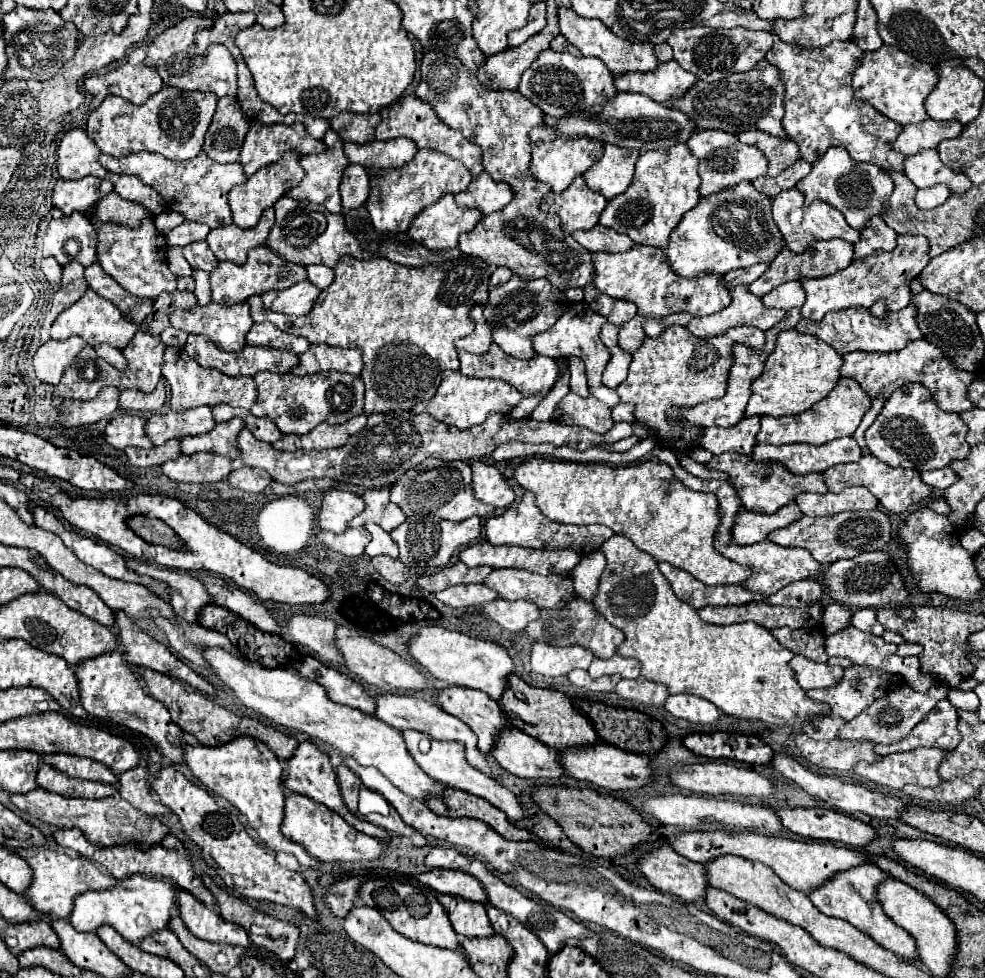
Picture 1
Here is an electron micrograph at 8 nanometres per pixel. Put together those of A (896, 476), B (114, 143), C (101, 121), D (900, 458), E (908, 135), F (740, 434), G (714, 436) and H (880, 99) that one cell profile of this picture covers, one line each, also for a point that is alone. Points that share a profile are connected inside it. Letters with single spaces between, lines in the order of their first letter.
A
B C
D
E
F G
H

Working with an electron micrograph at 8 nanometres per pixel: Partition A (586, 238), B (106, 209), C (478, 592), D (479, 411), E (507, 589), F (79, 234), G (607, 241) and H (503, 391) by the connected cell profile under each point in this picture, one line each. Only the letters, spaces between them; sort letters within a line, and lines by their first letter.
A G
B
C
D H
E
F

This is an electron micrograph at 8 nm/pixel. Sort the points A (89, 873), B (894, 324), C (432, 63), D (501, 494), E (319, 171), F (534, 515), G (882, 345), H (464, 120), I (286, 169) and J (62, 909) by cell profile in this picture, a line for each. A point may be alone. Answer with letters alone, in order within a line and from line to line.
A J
B G
C H
D
E
F
I

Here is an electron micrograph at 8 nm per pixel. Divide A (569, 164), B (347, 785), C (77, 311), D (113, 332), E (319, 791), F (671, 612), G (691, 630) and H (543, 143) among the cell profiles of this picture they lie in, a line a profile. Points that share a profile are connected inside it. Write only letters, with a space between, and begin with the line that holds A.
A H
B
C D
E
F G

